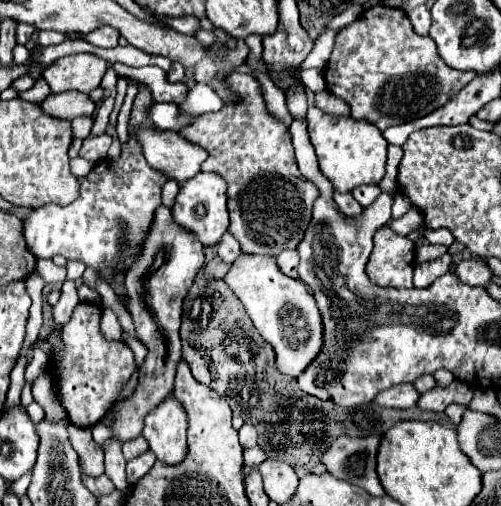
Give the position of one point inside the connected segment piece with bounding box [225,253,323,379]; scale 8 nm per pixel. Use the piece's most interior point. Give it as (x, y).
(285, 313)

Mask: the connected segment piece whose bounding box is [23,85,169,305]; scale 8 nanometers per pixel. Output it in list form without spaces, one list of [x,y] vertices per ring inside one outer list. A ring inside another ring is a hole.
[[[147,85],[139,87],[129,117],[129,139],[121,147],[121,157],[117,161],[99,161],[89,175],[79,177],[79,197],[73,203],[43,205],[33,209],[23,219],[25,243],[37,259],[63,255],[67,259],[83,261],[85,265],[93,267],[103,281],[109,283],[123,305],[127,305],[127,289],[125,285],[115,285],[115,277],[119,273],[125,275],[141,253],[143,239],[147,237],[155,211],[161,205],[161,187],[169,181],[165,173],[149,167],[143,157],[139,139],[135,139],[137,129],[155,129],[155,123],[149,119],[151,105],[155,105],[151,89]],[[123,251],[127,255],[125,267],[117,271],[117,263]]]

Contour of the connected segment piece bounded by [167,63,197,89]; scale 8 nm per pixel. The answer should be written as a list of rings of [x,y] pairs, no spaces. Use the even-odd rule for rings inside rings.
[[[173,63],[173,69],[167,73],[167,77],[169,77],[169,81],[173,81],[173,83],[185,83],[189,89],[193,89],[193,87],[197,85],[193,79],[189,79],[189,77],[185,75],[185,69],[183,69],[181,63]]]

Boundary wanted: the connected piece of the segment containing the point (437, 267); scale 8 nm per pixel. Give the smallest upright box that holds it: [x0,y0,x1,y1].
[413,253,451,289]

